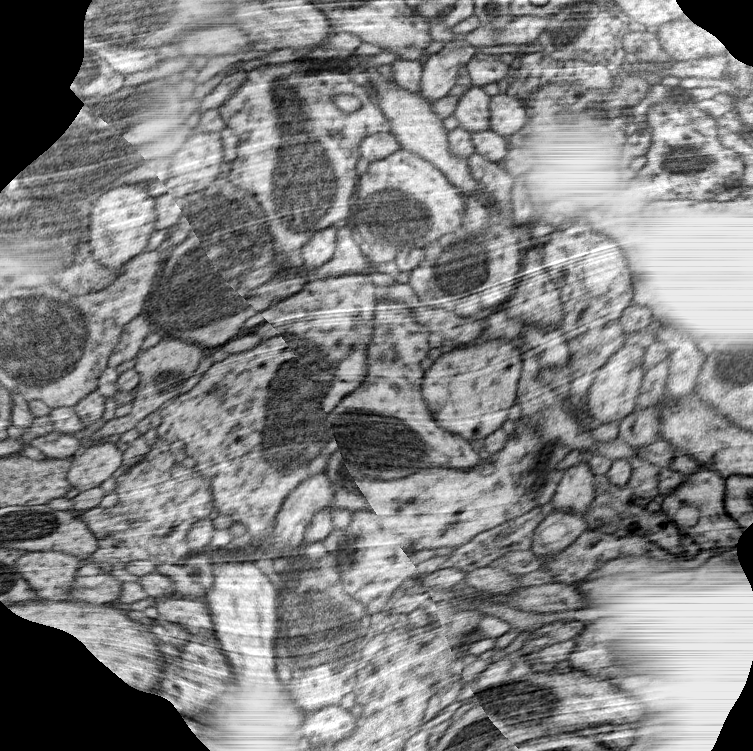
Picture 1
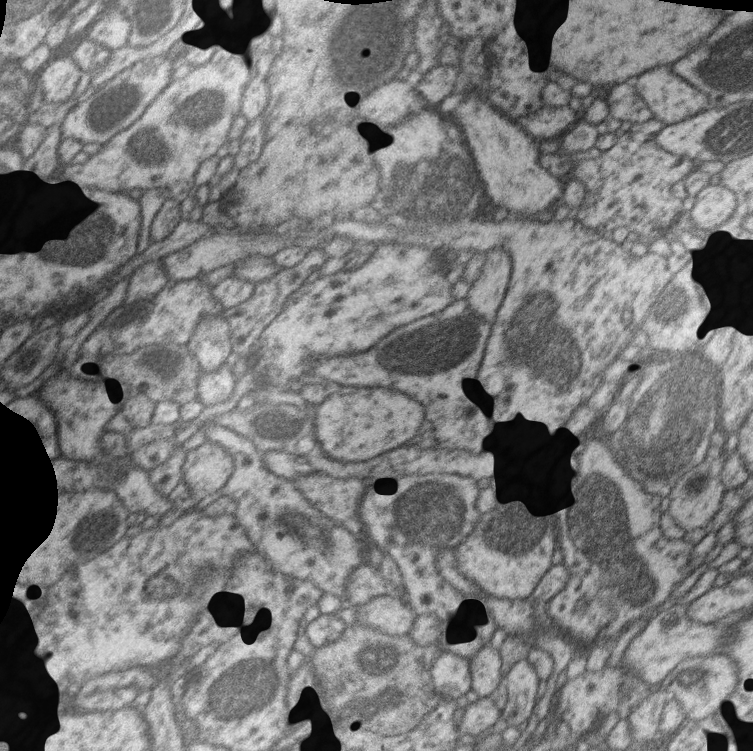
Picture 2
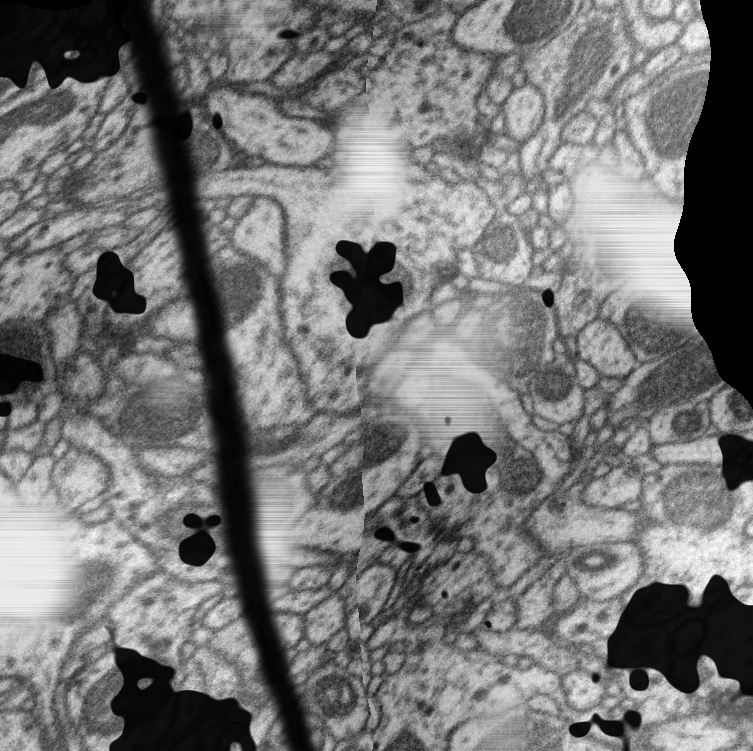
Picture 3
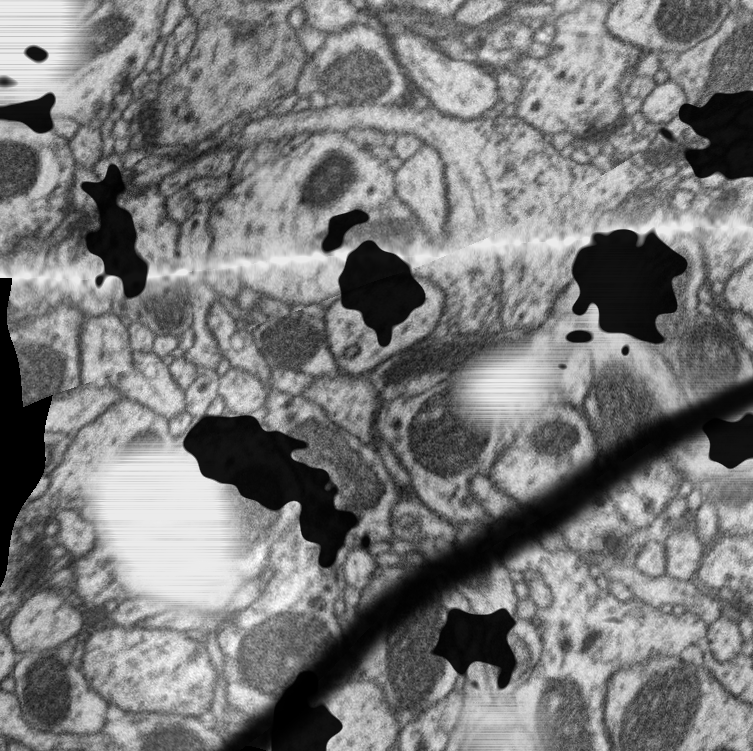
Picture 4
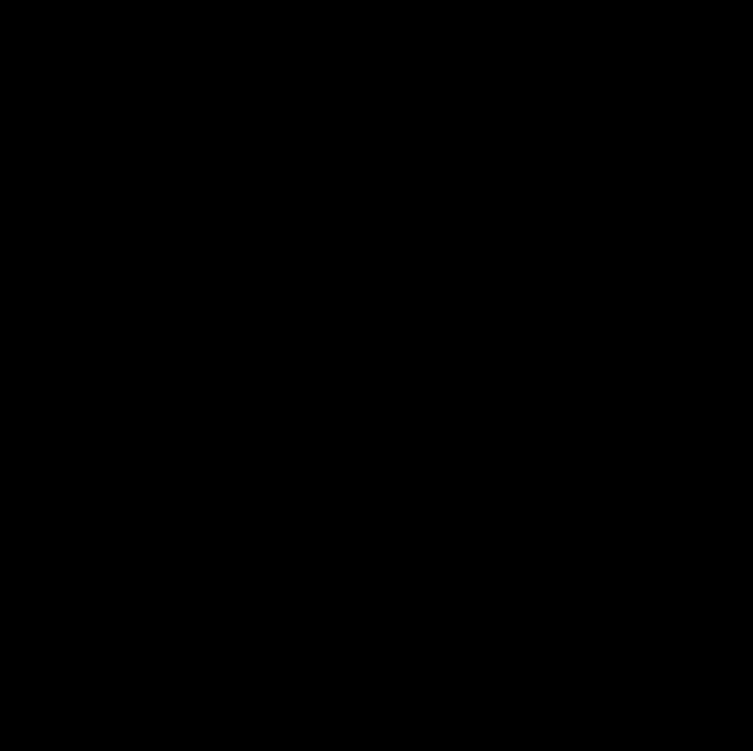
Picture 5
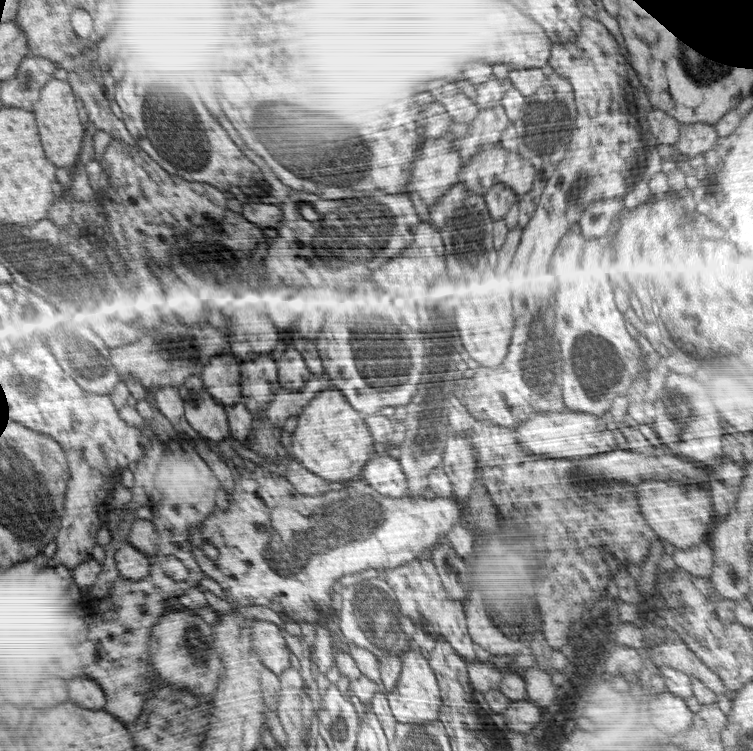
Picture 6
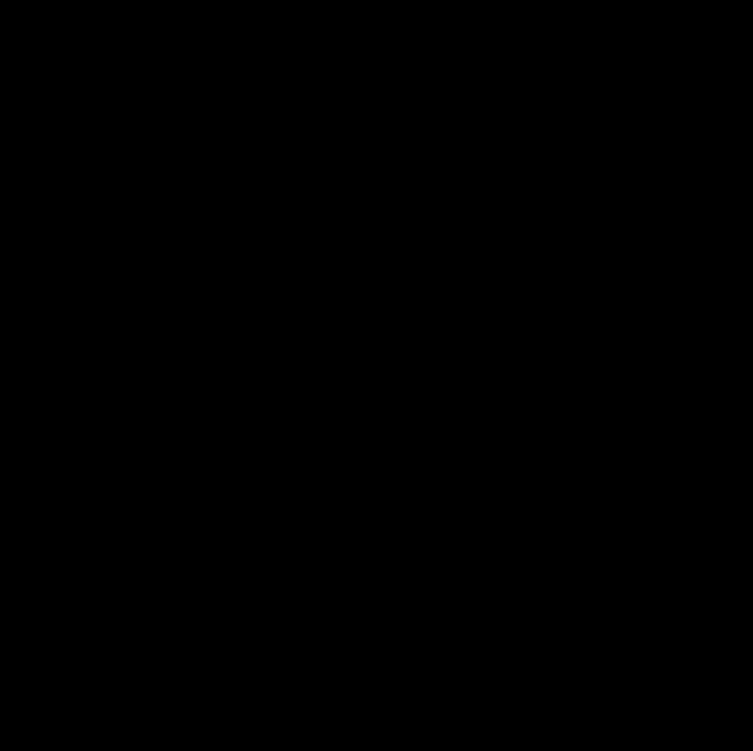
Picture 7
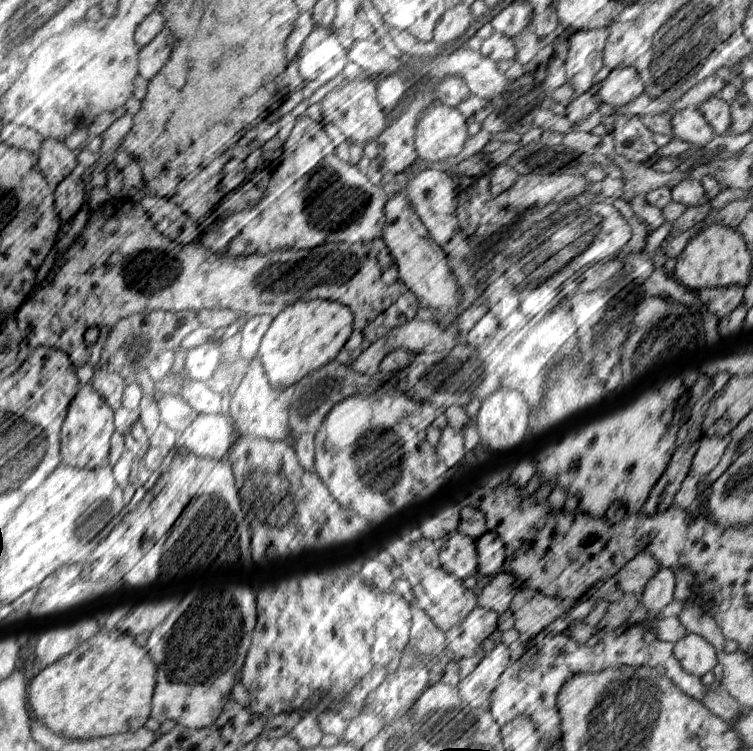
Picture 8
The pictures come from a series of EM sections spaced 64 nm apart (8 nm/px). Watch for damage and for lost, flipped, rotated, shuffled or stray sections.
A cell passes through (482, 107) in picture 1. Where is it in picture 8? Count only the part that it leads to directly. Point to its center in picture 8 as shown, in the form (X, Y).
(458, 557)

